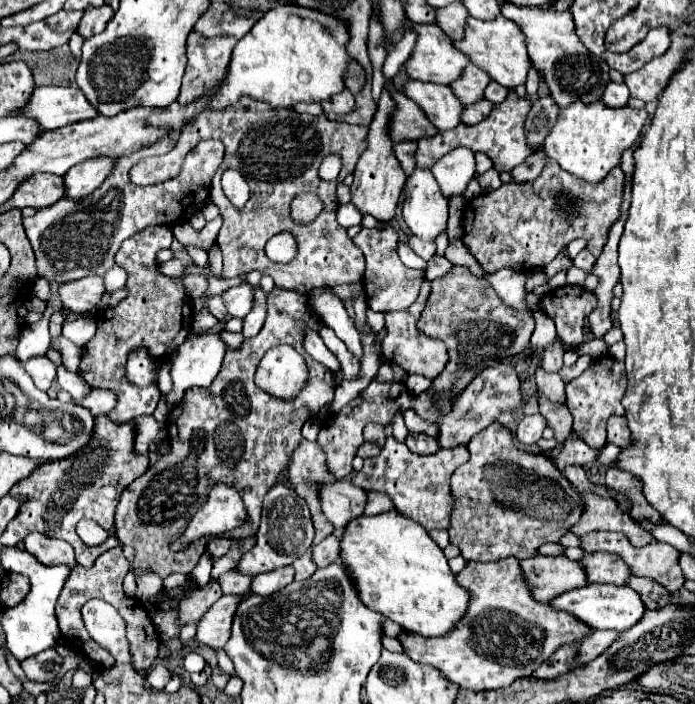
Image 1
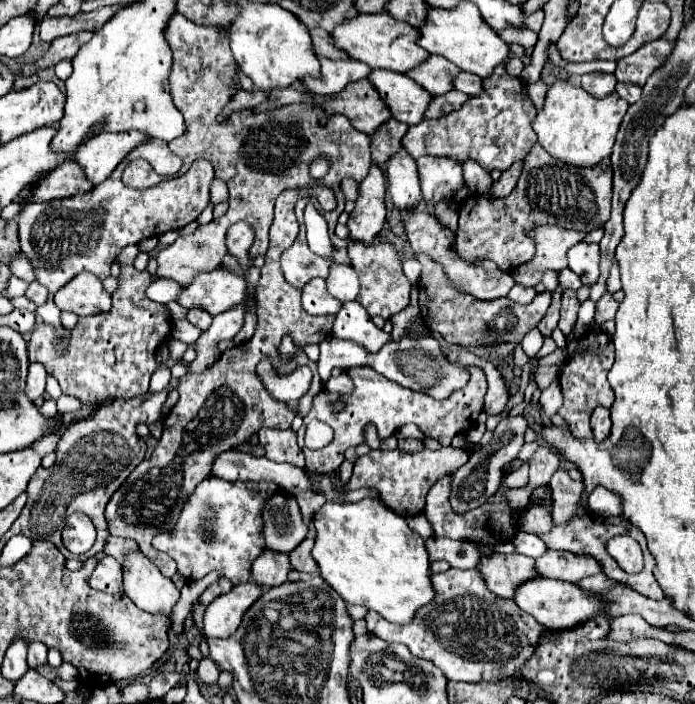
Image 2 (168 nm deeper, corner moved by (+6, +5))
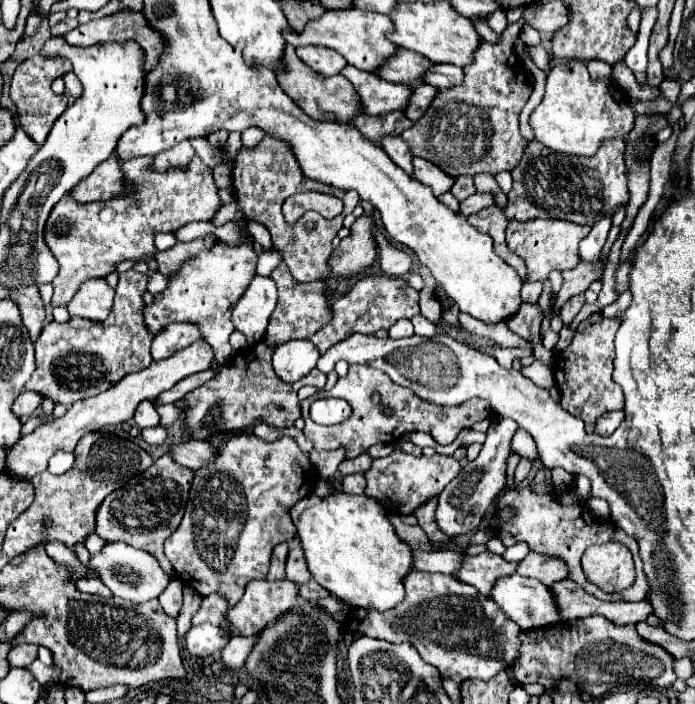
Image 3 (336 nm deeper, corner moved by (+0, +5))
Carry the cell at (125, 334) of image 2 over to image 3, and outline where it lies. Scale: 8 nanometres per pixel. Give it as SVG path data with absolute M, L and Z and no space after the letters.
M134 269L120 273L114 309L110 317L102 323L94 323L82 317L72 317L66 323L52 321L44 325L42 335L34 343L36 371L24 389L42 393L42 397L48 397L54 403L70 407L76 401L104 393L124 375L144 369L150 363L150 343L152 343L152 335L142 325L142 309L144 309L142 294L147 291L147 283L148 277L136 273Z

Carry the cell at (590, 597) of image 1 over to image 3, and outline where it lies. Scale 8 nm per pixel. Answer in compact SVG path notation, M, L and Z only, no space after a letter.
M518 573L508 575L508 577L500 577L500 581L496 581L496 585L492 587L492 593L488 597L500 607L500 611L510 621L520 625L522 631L544 627L544 625L552 625L552 623L560 621L558 609L556 609L556 601L554 601L550 589L546 585L542 585L540 581L536 581L536 579L522 577Z

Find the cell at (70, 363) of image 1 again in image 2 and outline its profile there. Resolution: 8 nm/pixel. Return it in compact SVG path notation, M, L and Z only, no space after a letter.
M154 137L138 145L138 149L132 149L114 169L114 173L104 183L96 185L90 193L68 197L62 201L26 203L18 215L22 253L34 265L36 281L40 281L50 291L50 301L38 307L36 315L46 325L54 325L54 329L58 329L58 353L66 349L66 337L70 337L70 331L64 329L60 321L62 311L52 303L52 295L82 271L90 271L100 279L106 279L110 275L110 265L116 261L116 255L122 247L140 243L146 237L182 229L184 225L198 219L198 215L210 201L210 185L214 179L210 161L198 159L180 179L162 181L150 189L138 191L122 183L124 167L138 157L148 159L152 165L156 165Z

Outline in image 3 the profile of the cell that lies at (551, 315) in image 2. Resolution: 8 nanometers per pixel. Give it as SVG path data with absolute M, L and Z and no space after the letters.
M580 261L574 269L570 271L564 271L562 277L564 277L564 285L562 289L558 291L558 301L556 301L556 309L554 313L558 313L560 305L564 305L570 297L574 297L576 293L584 293L592 281L600 279L604 273L604 265L584 265L584 261Z

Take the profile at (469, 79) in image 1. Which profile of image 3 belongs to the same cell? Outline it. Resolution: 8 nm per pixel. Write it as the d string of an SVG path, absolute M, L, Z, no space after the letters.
M396 49L396 53L380 65L380 69L370 73L380 73L386 81L396 81L404 85L420 85L420 77L432 67L432 61L426 57L420 57L420 53L412 53L408 49Z

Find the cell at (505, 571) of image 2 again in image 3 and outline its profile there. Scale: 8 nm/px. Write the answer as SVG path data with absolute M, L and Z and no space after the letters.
M480 553L474 557L464 557L462 567L454 573L454 577L466 585L476 587L482 595L488 595L492 591L492 585L496 579L512 575L516 571L518 563L506 563L500 555L494 553Z

